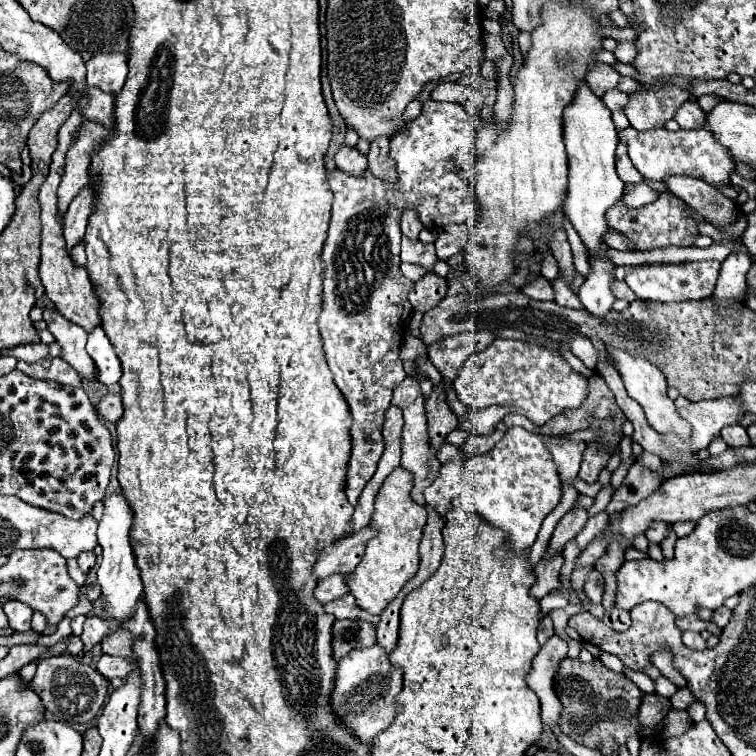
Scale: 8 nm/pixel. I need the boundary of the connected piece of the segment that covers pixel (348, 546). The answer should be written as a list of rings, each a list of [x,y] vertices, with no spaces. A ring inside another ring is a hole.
[[[365,526],[359,532],[351,534],[349,538],[343,538],[339,542],[335,542],[333,546],[325,548],[323,556],[319,556],[319,560],[313,568],[315,574],[319,576],[319,580],[323,580],[335,572],[353,572],[363,558],[365,544],[375,534],[377,534],[377,530],[373,526]]]

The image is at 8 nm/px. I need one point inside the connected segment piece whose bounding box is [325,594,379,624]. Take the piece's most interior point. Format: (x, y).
(345, 607)

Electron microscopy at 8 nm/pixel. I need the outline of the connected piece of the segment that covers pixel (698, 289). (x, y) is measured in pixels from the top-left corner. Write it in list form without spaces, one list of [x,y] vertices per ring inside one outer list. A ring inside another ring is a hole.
[[[707,260],[707,262],[687,262],[687,264],[665,264],[665,266],[647,266],[647,268],[633,268],[625,282],[635,292],[639,300],[655,300],[655,302],[677,302],[677,300],[701,300],[713,294],[717,274],[721,262]]]

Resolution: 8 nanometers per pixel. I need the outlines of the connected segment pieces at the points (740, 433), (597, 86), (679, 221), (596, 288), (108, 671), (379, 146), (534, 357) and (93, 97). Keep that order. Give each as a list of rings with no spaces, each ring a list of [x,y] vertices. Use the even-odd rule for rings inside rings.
[[[727,426],[727,428],[723,428],[723,432],[721,432],[721,438],[725,440],[725,444],[729,446],[729,448],[743,448],[743,446],[751,446],[751,440],[749,440],[749,436],[747,436],[747,432],[745,432],[745,428],[743,426]]]
[[[589,64],[589,72],[585,76],[585,82],[589,84],[589,88],[601,98],[607,90],[617,88],[621,80],[621,74],[617,74],[609,64]]]
[[[659,192],[659,198],[655,202],[641,208],[627,208],[623,200],[619,200],[613,208],[607,210],[607,224],[611,230],[617,230],[627,236],[633,250],[641,252],[665,246],[693,246],[695,238],[699,236],[699,222],[689,214],[685,202],[671,192]]]
[[[591,260],[593,274],[585,278],[581,288],[577,290],[577,298],[581,300],[583,308],[593,316],[605,316],[615,302],[611,294],[611,270],[615,268],[609,260]]]
[[[101,656],[97,660],[97,672],[103,674],[107,680],[125,678],[131,672],[131,660],[121,660],[115,656]]]
[[[379,138],[377,142],[371,142],[367,160],[369,160],[369,172],[375,178],[389,180],[389,182],[397,180],[397,168],[395,168],[395,160],[389,158],[389,140],[387,138]]]
[[[493,340],[483,352],[471,356],[453,382],[461,404],[469,410],[485,410],[493,404],[509,404],[515,412],[527,416],[535,426],[543,426],[555,414],[567,408],[579,408],[587,396],[587,380],[575,372],[561,354],[539,346],[527,346],[521,340]]]
[[[86,87],[88,107],[83,111],[84,117],[101,122],[110,132],[113,132],[114,96],[105,94],[97,87]]]

